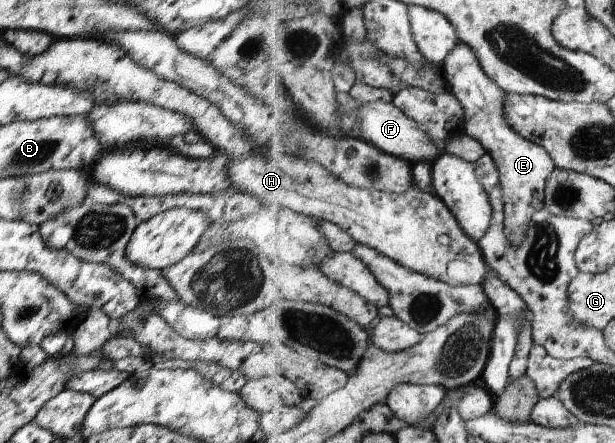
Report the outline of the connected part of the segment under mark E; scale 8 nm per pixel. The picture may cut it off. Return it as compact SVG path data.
M465 42L447 54L443 61L443 72L464 109L465 132L480 141L486 153L490 153L498 165L502 177L505 203L505 225L507 237L518 246L526 238L526 227L534 213L545 208L545 184L556 168L543 146L519 135L510 126L504 112L506 91L493 81L481 65L475 50Z

